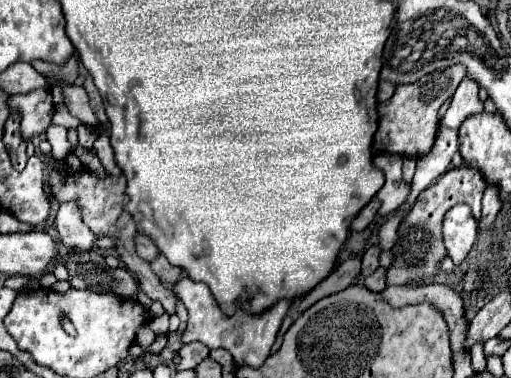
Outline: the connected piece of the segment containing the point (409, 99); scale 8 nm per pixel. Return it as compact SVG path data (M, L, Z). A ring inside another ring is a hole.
M457 63L441 71L433 71L409 85L397 85L395 95L379 103L379 129L373 141L373 153L395 153L405 157L425 157L435 143L435 133L439 129L437 113L439 107L455 93L457 85L467 75L465 65Z

